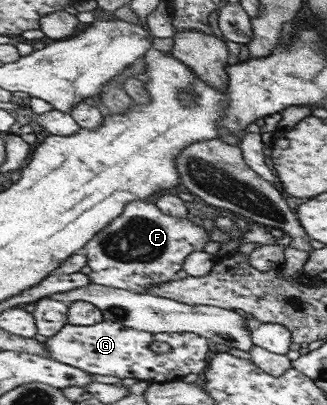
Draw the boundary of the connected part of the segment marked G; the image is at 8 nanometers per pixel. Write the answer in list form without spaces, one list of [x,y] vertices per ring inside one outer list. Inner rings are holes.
[[[103,321],[95,325],[80,326],[79,324],[64,325],[55,335],[47,337],[44,342],[48,355],[51,359],[78,367],[87,373],[95,375],[113,375],[121,379],[133,378],[138,381],[148,381],[151,383],[173,382],[175,379],[182,379],[189,373],[201,375],[205,371],[209,359],[208,339],[196,333],[149,333],[138,329],[125,327],[123,324]],[[162,341],[170,345],[169,353],[155,353],[149,349],[149,343]]]

